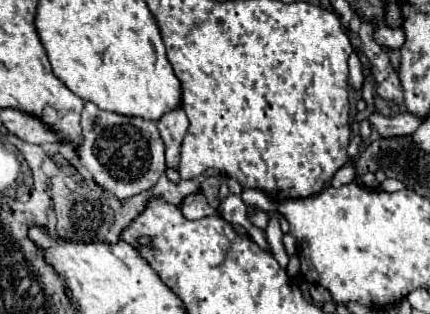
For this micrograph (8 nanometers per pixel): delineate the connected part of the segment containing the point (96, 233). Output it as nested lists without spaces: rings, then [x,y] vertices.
[[[58,152],[52,156],[54,164],[58,166],[58,174],[50,178],[50,190],[52,190],[52,202],[54,202],[54,212],[58,218],[58,238],[66,238],[66,240],[78,240],[78,242],[116,242],[122,234],[122,230],[138,216],[144,212],[148,200],[152,198],[160,198],[168,204],[178,204],[184,196],[192,194],[192,192],[200,192],[200,182],[198,180],[180,180],[180,182],[172,182],[168,180],[168,176],[162,176],[154,188],[150,188],[148,192],[142,192],[134,198],[130,198],[130,202],[118,202],[112,194],[106,194],[106,190],[102,190],[98,184],[96,188],[92,186],[92,182],[88,182],[64,156],[60,156]]]

